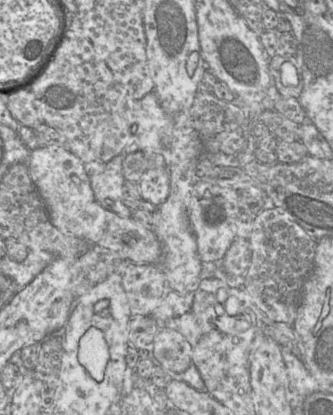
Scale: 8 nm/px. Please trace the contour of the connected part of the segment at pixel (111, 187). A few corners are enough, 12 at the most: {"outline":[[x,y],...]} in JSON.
{"outline":[[124,156],[89,176],[98,203],[120,217],[132,217],[123,203]]}

